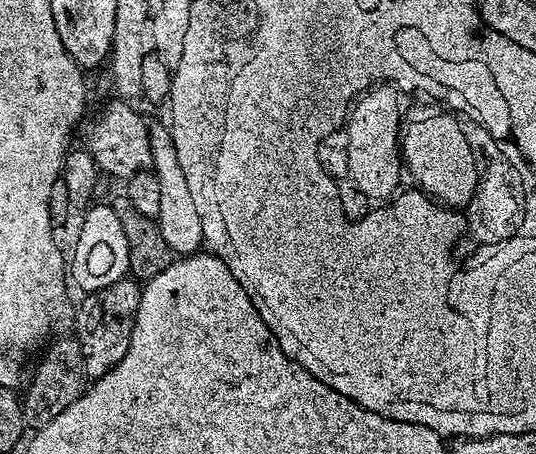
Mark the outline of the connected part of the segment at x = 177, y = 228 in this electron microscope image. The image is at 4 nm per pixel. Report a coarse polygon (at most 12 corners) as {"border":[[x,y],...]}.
{"border":[[151,127],[158,229],[171,253],[203,247],[171,129]]}

